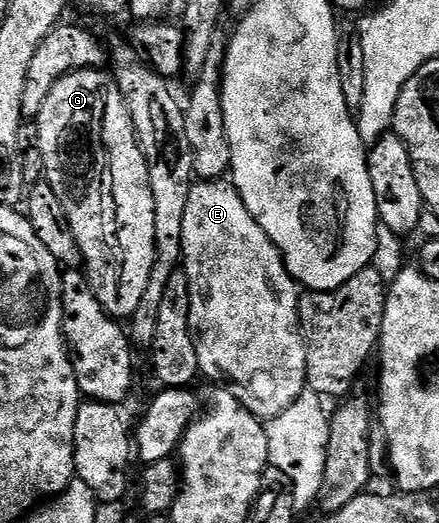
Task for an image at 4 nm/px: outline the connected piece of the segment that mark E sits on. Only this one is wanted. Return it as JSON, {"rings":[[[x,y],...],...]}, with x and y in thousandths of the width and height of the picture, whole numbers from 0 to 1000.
{"rings":[[[442,348],[417,407],[412,493],[435,543],[453,698],[515,717],[544,750],[554,776],[588,801],[610,805],[636,797],[699,740],[699,671],[681,600],[681,543],[649,511],[638,476],[558,398],[554,377],[528,348]]]}

